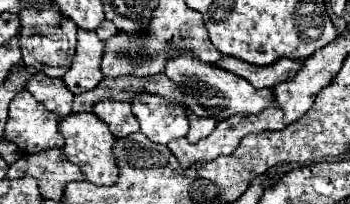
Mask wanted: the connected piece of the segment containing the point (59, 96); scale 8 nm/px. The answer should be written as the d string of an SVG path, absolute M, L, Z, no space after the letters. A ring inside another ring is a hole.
M35 73L27 81L27 91L31 91L35 99L39 99L49 111L57 113L59 117L65 117L71 113L75 95L69 91L69 87L65 87L61 79L49 79L47 75Z

